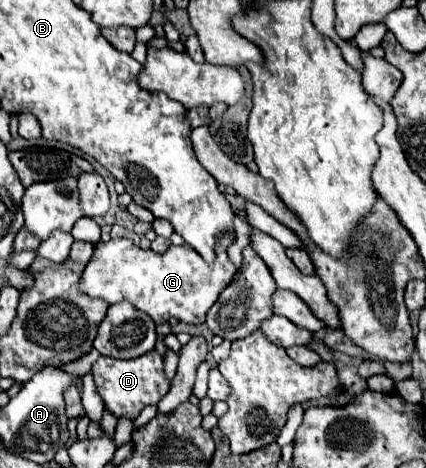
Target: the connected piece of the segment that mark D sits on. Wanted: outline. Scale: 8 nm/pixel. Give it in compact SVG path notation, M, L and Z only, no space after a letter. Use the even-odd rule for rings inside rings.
M157 351L145 353L143 357L137 357L131 361L99 357L93 369L93 377L95 377L95 385L97 385L99 395L103 397L105 407L113 411L117 417L127 415L135 419L145 405L157 405L159 399L169 389L169 381L163 373L163 357Z

